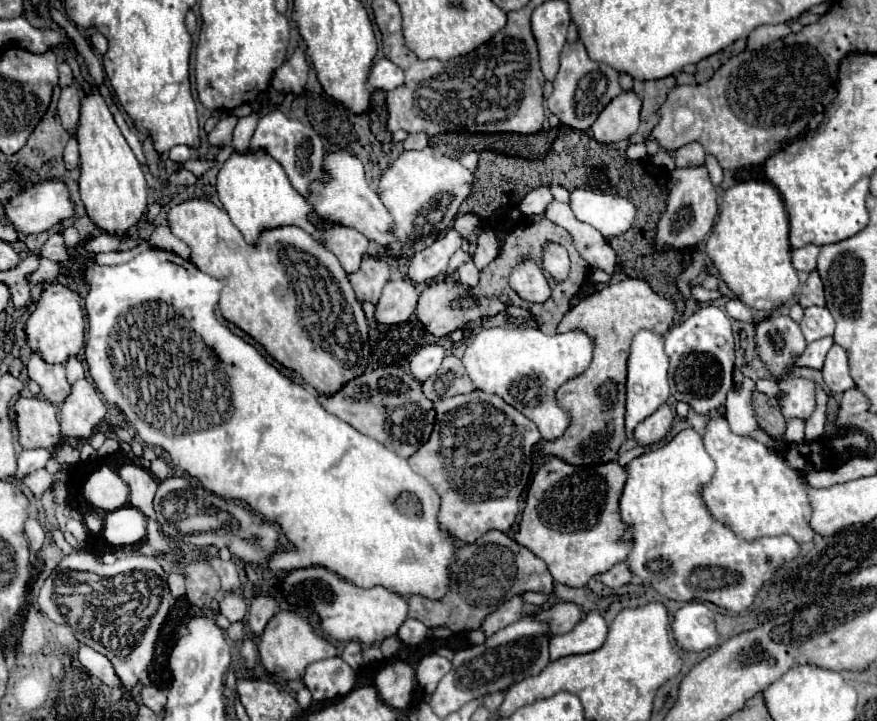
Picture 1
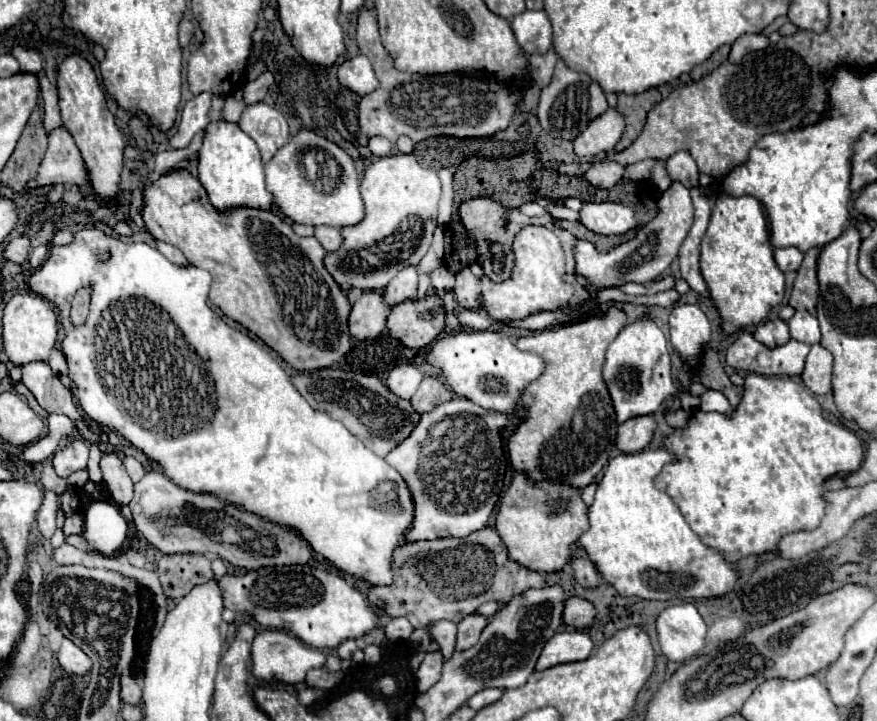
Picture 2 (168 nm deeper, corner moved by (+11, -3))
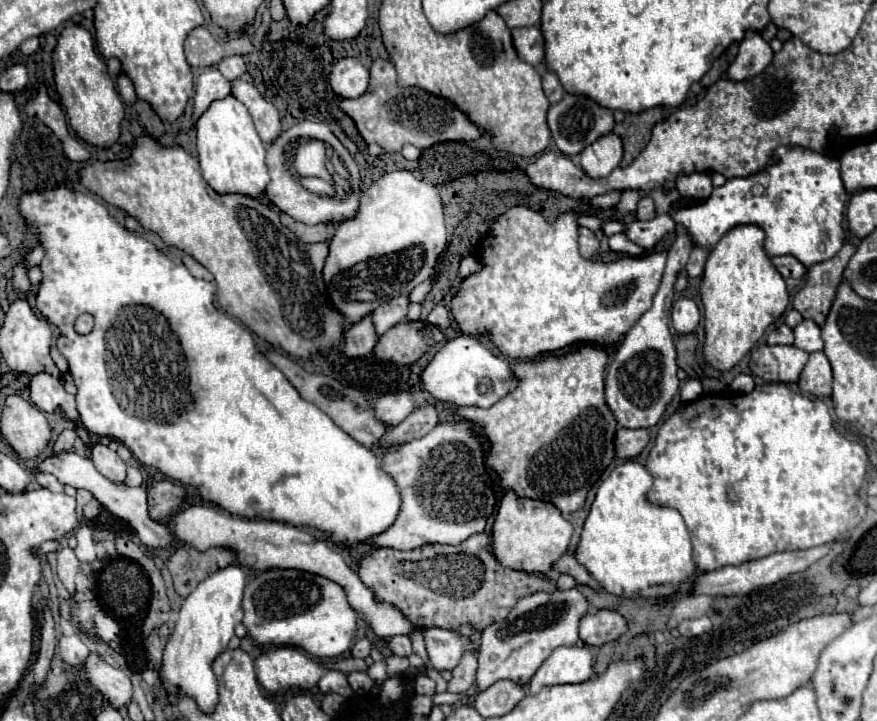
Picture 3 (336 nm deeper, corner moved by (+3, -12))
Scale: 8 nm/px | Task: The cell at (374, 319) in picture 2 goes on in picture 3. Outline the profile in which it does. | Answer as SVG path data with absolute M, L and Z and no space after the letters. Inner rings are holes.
M367 317L367 319L351 325L345 331L343 353L345 353L345 357L365 357L365 355L371 355L377 339L379 339L379 335L375 335L375 327L371 323L371 317Z

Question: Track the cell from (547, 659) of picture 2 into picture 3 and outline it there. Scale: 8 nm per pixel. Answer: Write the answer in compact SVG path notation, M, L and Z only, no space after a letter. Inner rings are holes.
M559 647L543 661L539 671L529 681L531 695L537 695L547 685L583 683L593 677L593 657L587 647Z

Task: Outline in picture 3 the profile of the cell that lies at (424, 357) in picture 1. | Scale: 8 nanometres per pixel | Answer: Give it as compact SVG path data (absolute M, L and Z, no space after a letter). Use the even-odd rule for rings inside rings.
M389 393L373 403L373 411L377 421L381 421L387 429L393 429L413 411L413 401L409 393Z

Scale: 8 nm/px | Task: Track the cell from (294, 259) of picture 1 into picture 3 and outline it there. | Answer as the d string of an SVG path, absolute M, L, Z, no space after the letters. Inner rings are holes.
M139 135L135 137L131 155L127 159L87 165L81 171L81 183L107 203L117 205L139 219L145 229L161 235L167 245L189 253L203 267L207 267L217 283L219 307L237 317L261 339L301 359L307 359L317 349L339 347L343 337L343 317L327 303L329 299L321 277L329 251L327 243L297 241L295 233L281 225L279 213L263 205L259 199L241 193L221 195L211 191L201 177L199 161L181 145L167 147L151 135Z

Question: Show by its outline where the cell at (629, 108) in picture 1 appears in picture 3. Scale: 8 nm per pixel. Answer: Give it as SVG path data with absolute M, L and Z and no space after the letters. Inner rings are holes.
M615 133L603 135L603 139L597 139L595 143L591 143L591 147L585 147L581 151L581 167L589 177L603 179L615 167L619 167L621 155L623 155L621 139Z

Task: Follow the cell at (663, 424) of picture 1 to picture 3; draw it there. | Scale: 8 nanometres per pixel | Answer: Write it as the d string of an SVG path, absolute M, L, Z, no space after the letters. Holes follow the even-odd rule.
M617 429L615 433L615 455L621 459L637 457L649 441L647 429Z

